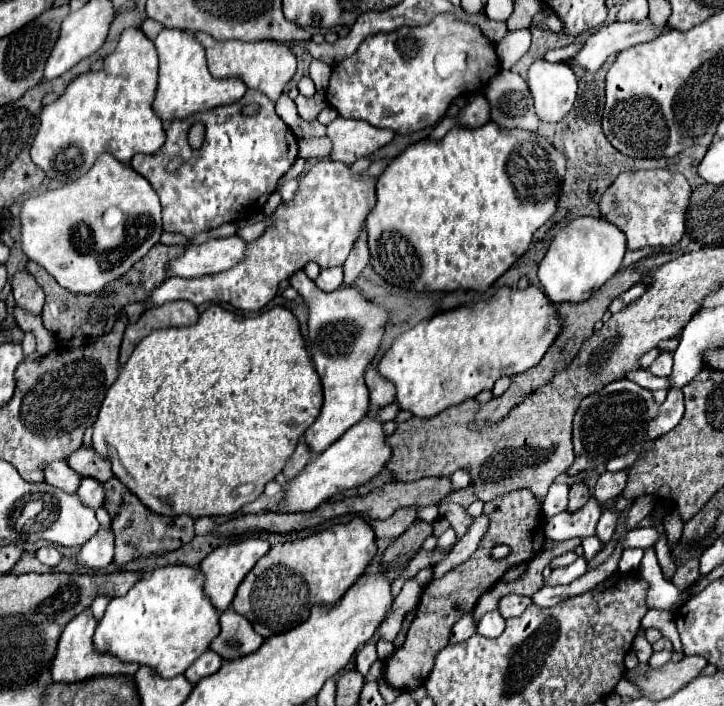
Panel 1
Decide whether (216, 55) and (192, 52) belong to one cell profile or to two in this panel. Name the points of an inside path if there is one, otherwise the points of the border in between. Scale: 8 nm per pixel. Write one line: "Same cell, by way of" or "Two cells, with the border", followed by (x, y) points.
Two cells, with the border (193, 33), (195, 39), (205, 48), (206, 60), (211, 75), (215, 79), (241, 78), (248, 90)

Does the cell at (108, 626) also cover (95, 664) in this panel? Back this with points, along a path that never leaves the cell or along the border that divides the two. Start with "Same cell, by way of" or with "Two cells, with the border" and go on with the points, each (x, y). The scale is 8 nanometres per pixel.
Two cells, with the border (98, 622), (93, 637), (93, 645), (95, 651), (98, 651), (100, 654), (112, 655), (113, 657), (120, 659), (121, 663), (136, 663), (140, 666)

